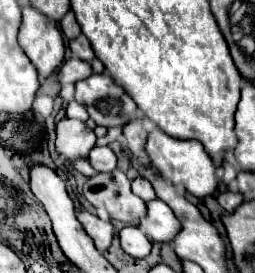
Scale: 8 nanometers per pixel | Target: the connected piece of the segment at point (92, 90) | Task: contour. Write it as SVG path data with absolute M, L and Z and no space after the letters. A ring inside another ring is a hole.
M92 74L76 84L76 102L80 102L98 126L120 126L142 118L132 96L108 74Z

